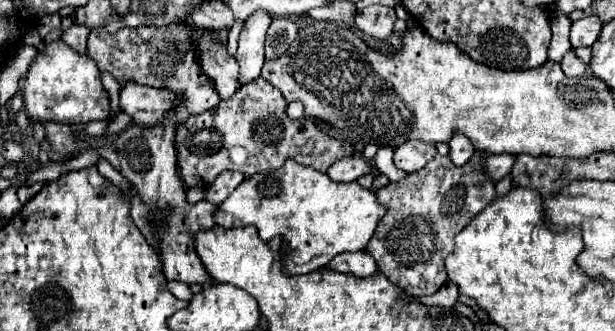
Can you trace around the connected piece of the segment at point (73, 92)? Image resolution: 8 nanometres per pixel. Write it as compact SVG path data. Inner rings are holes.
M63 40L47 46L47 52L37 56L25 78L25 112L35 122L61 122L61 124L87 124L93 120L107 120L111 116L109 94L101 84L97 64L83 54L77 54Z

